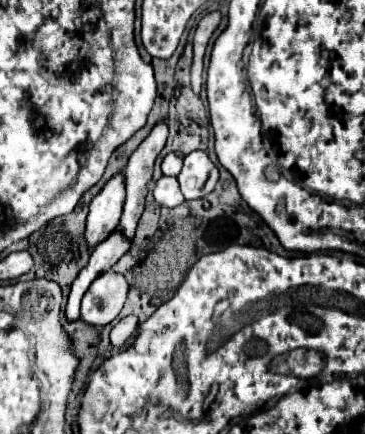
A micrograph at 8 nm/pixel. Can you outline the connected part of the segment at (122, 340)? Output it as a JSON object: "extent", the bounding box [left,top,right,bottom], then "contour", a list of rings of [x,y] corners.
{"extent":[111,316,139,348],"contour":[[[125,316],[125,318],[121,318],[121,320],[113,326],[113,330],[111,330],[111,344],[113,344],[115,348],[125,346],[125,344],[135,336],[137,324],[139,324],[139,320],[137,320],[135,316]]]}

